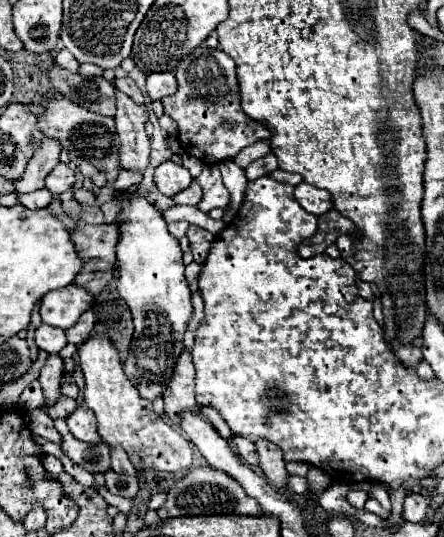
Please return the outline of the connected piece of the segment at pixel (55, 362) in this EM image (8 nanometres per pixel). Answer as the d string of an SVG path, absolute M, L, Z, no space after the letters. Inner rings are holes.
M52 354L48 356L46 364L42 366L40 370L40 384L42 384L42 390L46 394L46 406L44 410L56 402L56 398L60 396L60 376L62 376L62 358L58 354Z

